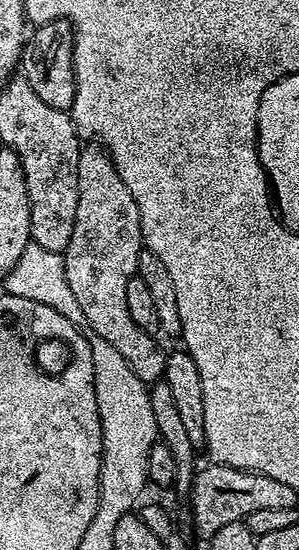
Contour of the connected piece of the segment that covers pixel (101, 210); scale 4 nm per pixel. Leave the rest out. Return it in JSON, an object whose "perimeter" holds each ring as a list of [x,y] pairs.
{"perimeter":[[[82,146],[79,153],[79,206],[75,208],[75,229],[71,229],[71,241],[63,253],[67,285],[71,285],[71,298],[79,301],[83,309],[85,327],[92,334],[103,337],[103,341],[109,342],[115,348],[118,359],[128,365],[139,381],[152,385],[165,374],[167,351],[156,343],[158,340],[154,336],[148,335],[143,329],[139,329],[139,325],[135,325],[127,309],[127,281],[131,281],[137,274],[137,262],[142,249],[139,205],[135,205],[135,197],[131,197],[127,185],[123,185],[123,177],[119,177],[104,147]]]}

